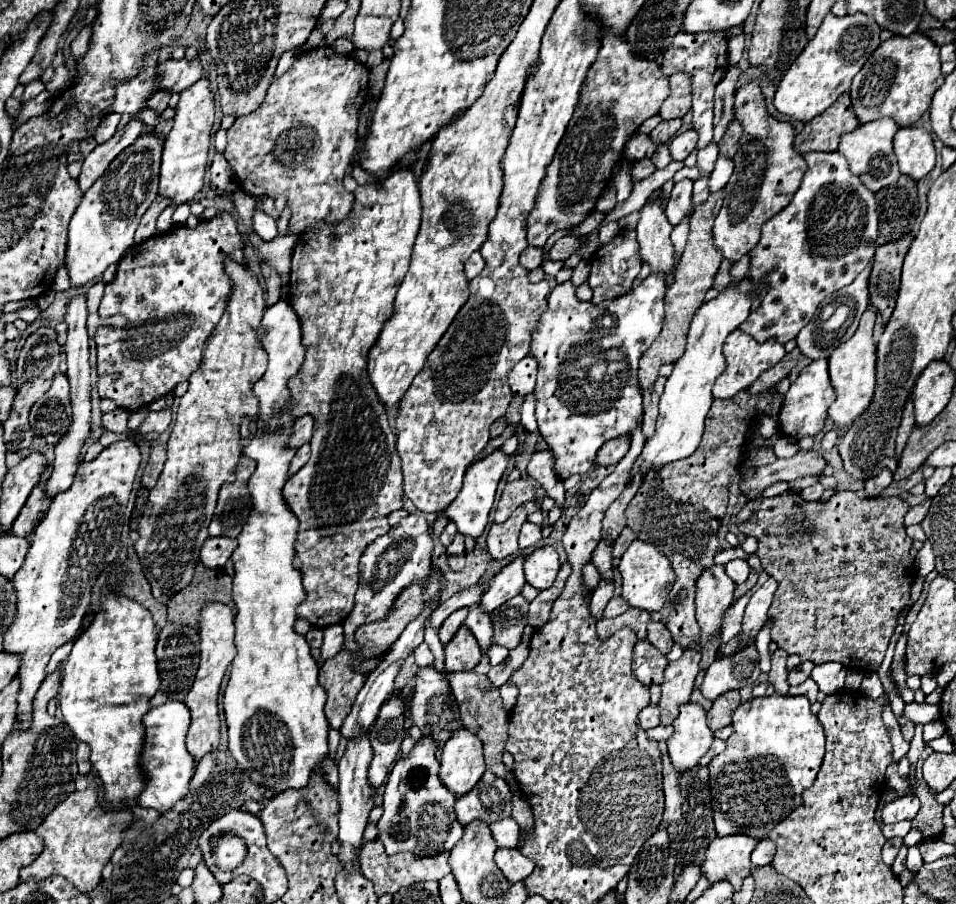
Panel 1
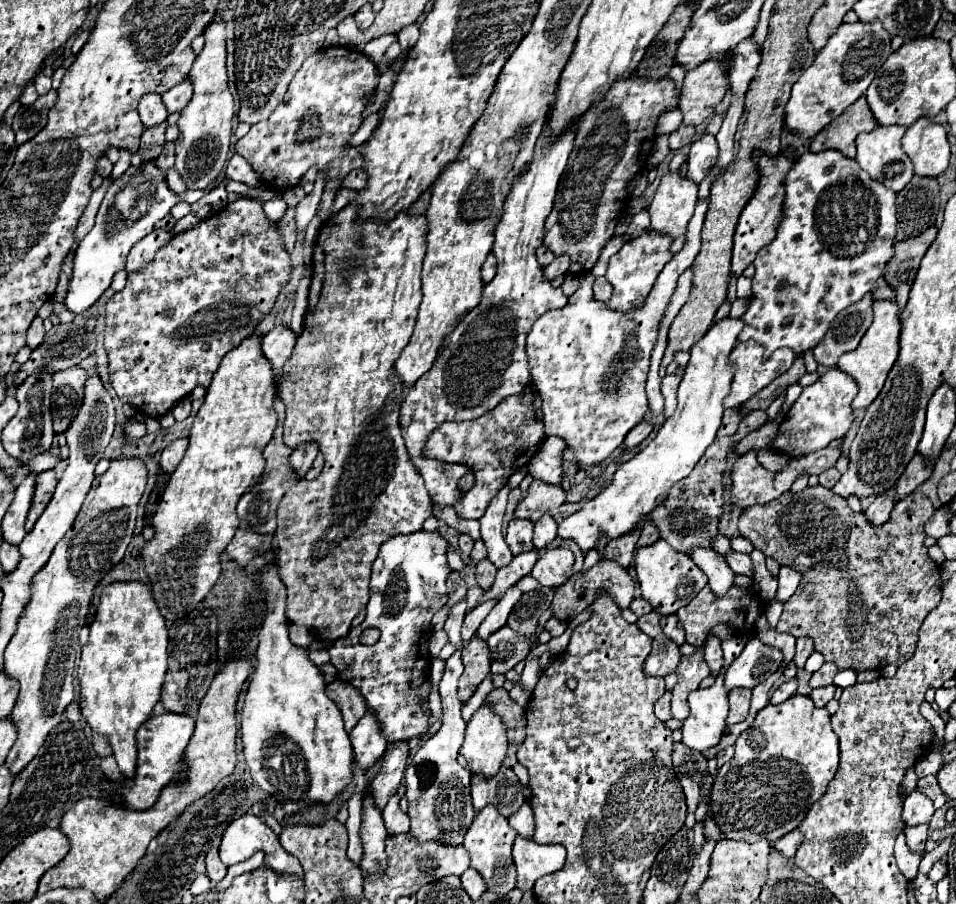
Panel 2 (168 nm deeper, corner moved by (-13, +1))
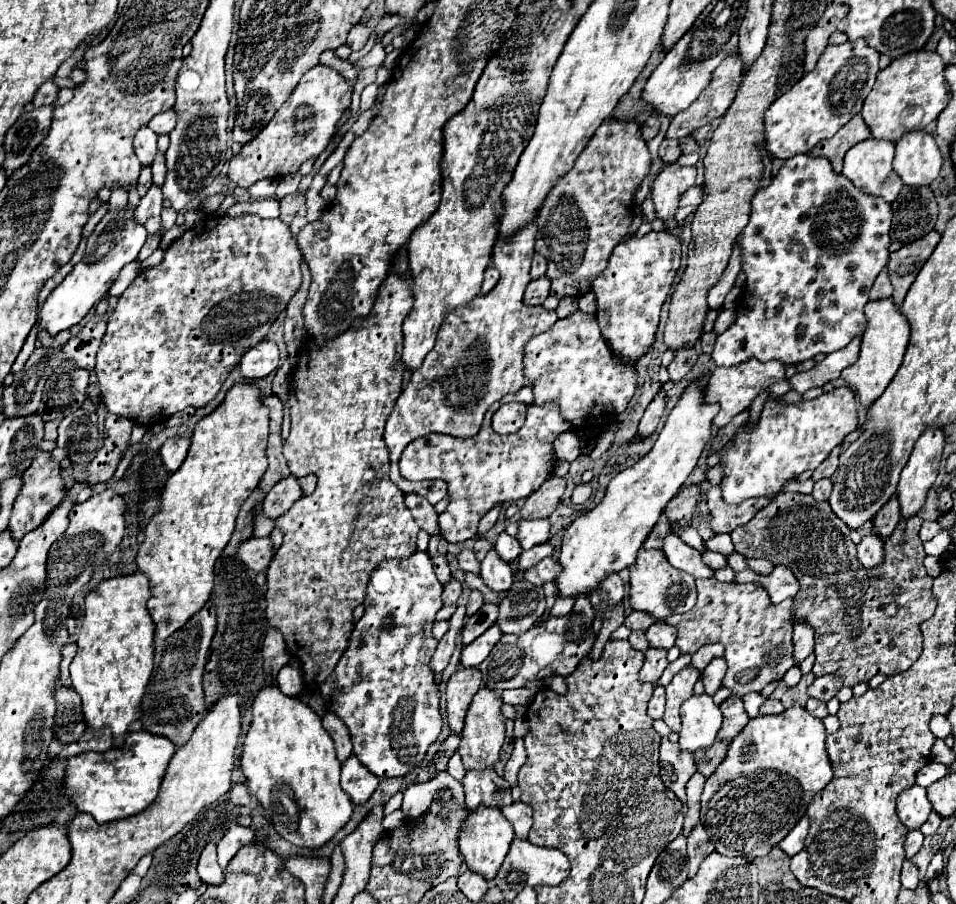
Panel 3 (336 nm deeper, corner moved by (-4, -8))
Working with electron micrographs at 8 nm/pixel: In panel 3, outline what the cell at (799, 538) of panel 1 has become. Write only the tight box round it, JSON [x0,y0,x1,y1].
[731,493,937,687]

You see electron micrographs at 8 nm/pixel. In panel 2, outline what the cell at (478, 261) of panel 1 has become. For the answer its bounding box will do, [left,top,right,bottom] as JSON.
[482,254,496,284]

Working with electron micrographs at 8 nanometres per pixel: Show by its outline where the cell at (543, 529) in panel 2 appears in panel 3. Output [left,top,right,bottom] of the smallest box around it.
[517,519,549,549]

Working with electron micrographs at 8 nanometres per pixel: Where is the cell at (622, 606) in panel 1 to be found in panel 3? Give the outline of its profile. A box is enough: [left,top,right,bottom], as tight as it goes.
[625,611,655,629]

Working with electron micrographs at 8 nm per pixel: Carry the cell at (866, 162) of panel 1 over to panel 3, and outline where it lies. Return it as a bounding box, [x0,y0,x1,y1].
[843,137,903,203]

